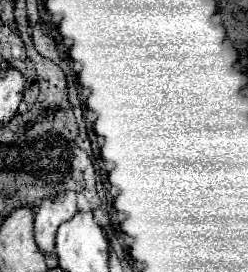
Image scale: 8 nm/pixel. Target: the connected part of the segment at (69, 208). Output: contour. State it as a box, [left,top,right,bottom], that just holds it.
[35,191,77,255]

